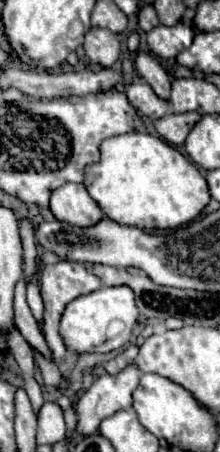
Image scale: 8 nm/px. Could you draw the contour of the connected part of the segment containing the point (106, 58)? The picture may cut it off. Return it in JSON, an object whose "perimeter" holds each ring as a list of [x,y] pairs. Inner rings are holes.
{"perimeter":[[[90,28],[86,32],[84,50],[86,50],[86,56],[90,58],[92,64],[100,64],[104,68],[110,68],[120,56],[120,40],[110,30]]]}

